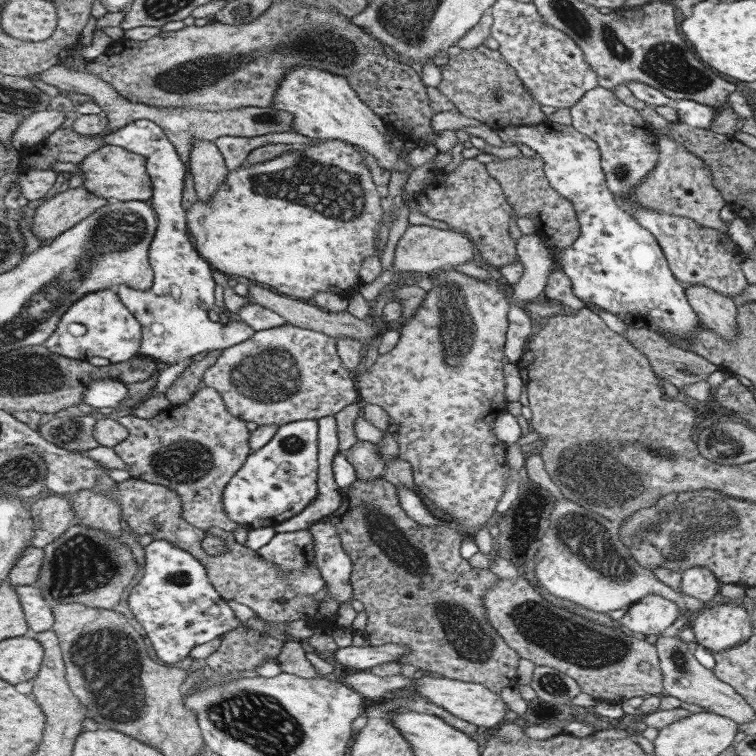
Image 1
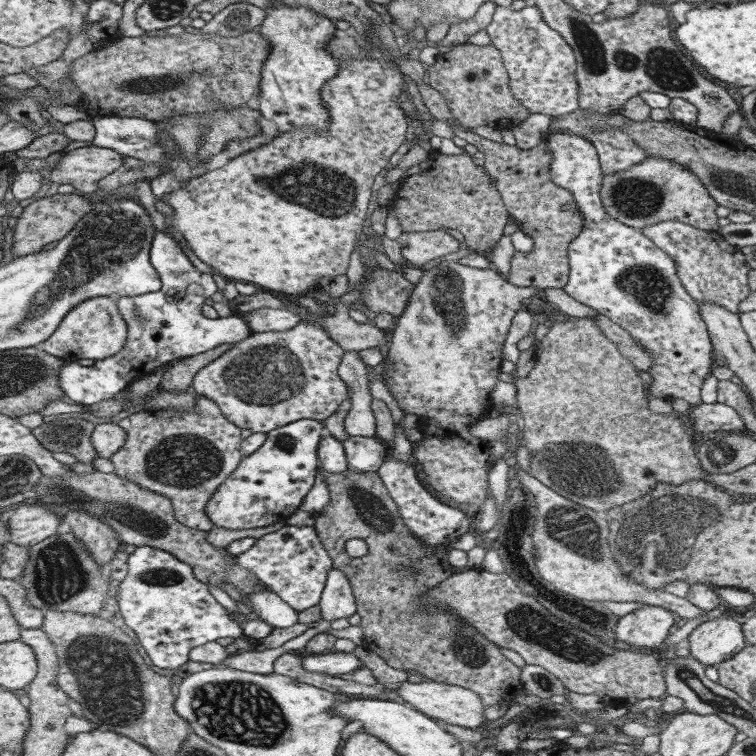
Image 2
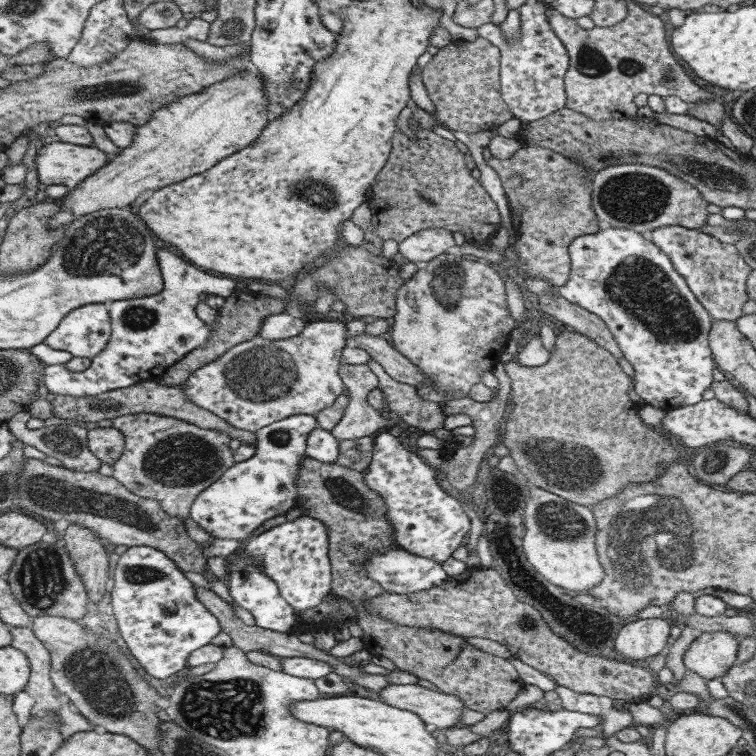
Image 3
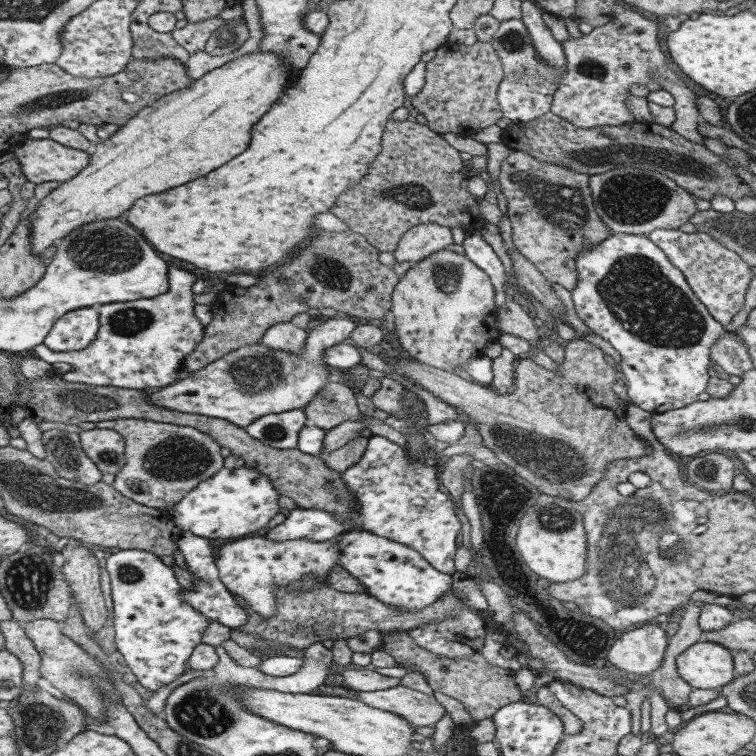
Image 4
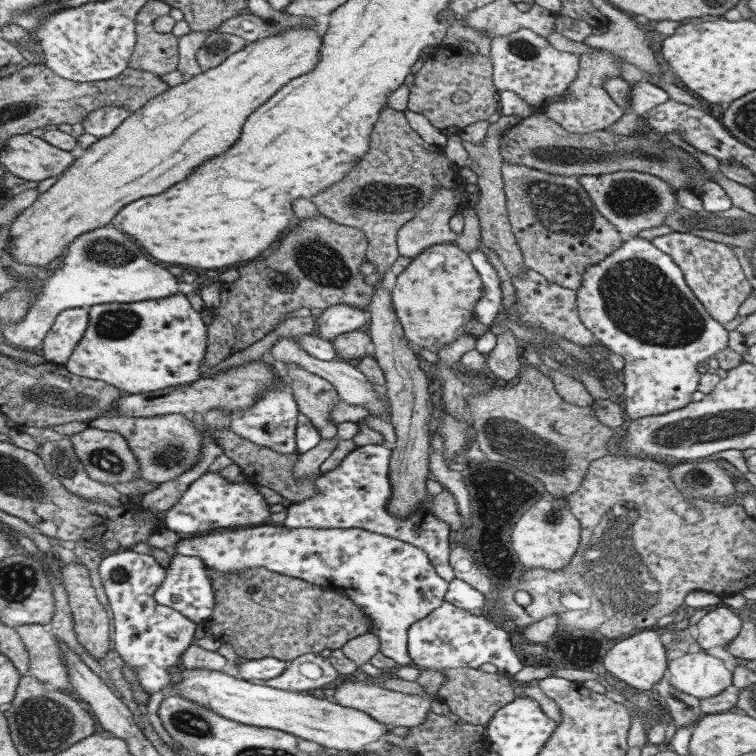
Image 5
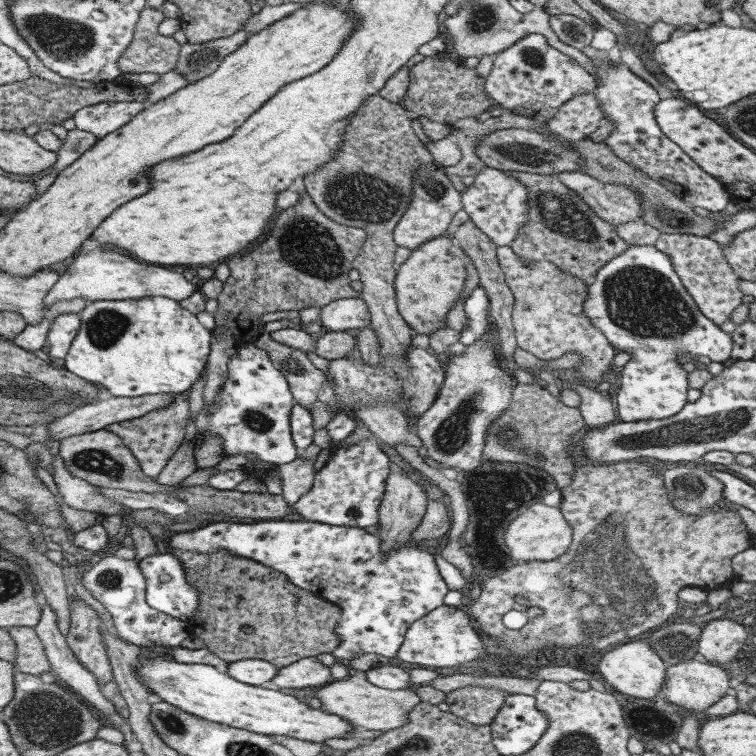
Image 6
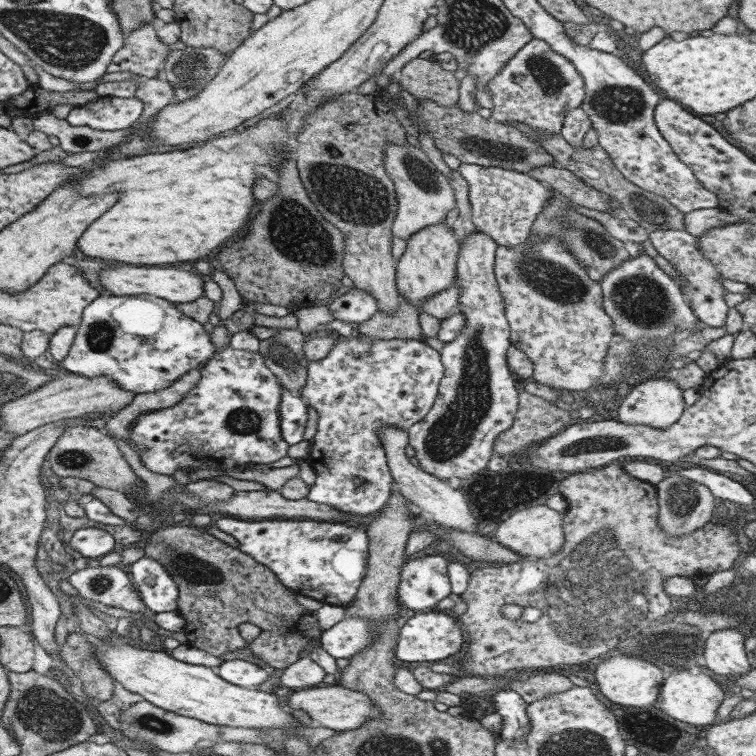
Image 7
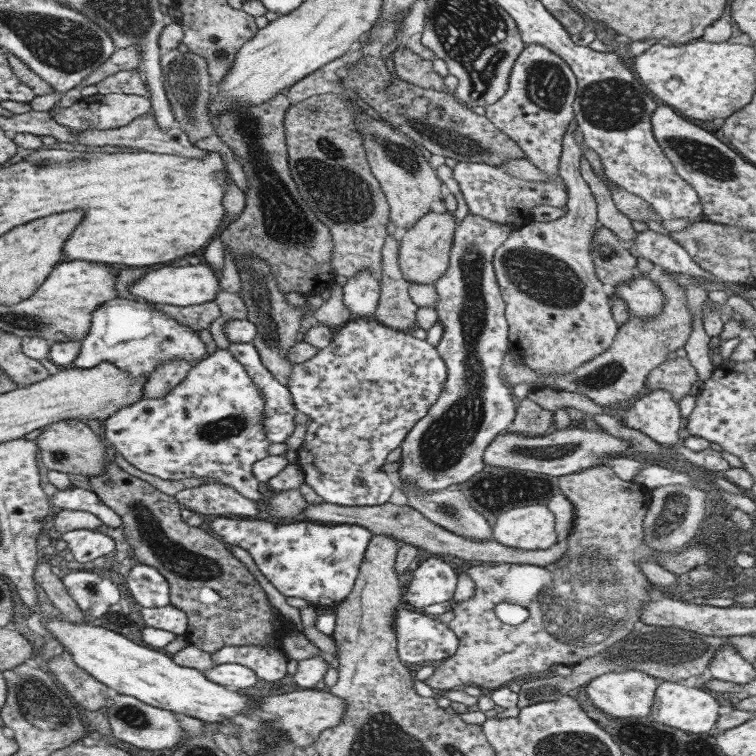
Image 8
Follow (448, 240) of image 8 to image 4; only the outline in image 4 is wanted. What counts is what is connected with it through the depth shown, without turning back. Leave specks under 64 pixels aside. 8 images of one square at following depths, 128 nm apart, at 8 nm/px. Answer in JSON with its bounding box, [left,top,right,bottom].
[390,249,501,372]

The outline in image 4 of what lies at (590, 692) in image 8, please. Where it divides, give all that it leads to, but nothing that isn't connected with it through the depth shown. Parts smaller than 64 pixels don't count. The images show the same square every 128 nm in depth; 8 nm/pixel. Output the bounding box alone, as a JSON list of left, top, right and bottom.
[606,622,668,683]

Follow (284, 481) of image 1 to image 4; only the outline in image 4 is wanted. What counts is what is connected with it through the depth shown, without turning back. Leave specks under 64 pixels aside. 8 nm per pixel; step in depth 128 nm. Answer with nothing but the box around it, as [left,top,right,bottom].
[168,408,308,542]

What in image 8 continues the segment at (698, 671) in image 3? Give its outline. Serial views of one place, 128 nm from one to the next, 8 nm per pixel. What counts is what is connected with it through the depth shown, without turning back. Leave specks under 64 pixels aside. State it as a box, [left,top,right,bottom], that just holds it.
[650,681,719,733]

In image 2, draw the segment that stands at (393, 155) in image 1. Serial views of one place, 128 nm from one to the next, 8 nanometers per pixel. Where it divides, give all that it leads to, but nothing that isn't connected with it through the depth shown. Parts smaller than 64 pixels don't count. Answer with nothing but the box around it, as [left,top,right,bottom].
[257,5,337,132]

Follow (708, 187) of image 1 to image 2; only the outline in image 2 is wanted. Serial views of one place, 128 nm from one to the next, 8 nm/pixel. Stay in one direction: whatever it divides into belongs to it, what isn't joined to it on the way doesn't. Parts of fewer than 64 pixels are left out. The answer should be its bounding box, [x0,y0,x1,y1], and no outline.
[599,157,721,231]

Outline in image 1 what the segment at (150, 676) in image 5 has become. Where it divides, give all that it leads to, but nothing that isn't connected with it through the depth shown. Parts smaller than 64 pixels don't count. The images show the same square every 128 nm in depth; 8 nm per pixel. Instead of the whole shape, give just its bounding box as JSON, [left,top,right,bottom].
[127,540,242,665]

